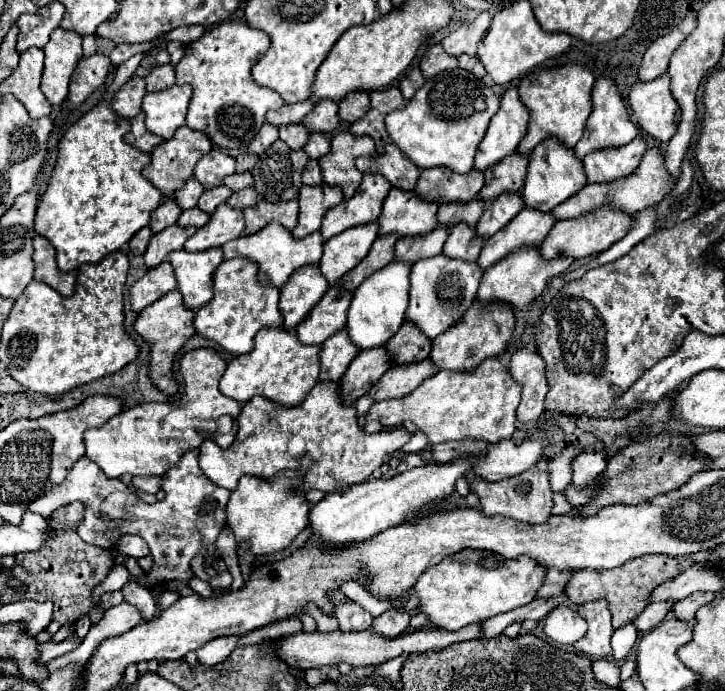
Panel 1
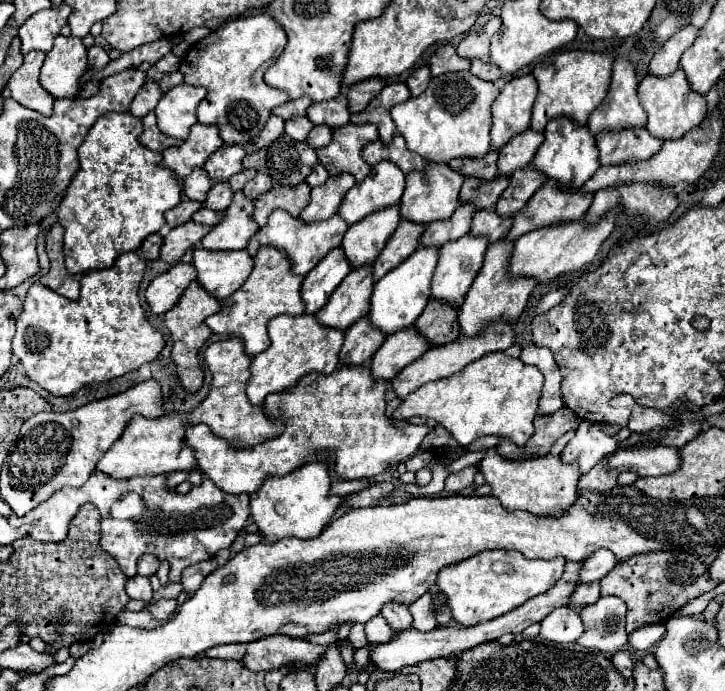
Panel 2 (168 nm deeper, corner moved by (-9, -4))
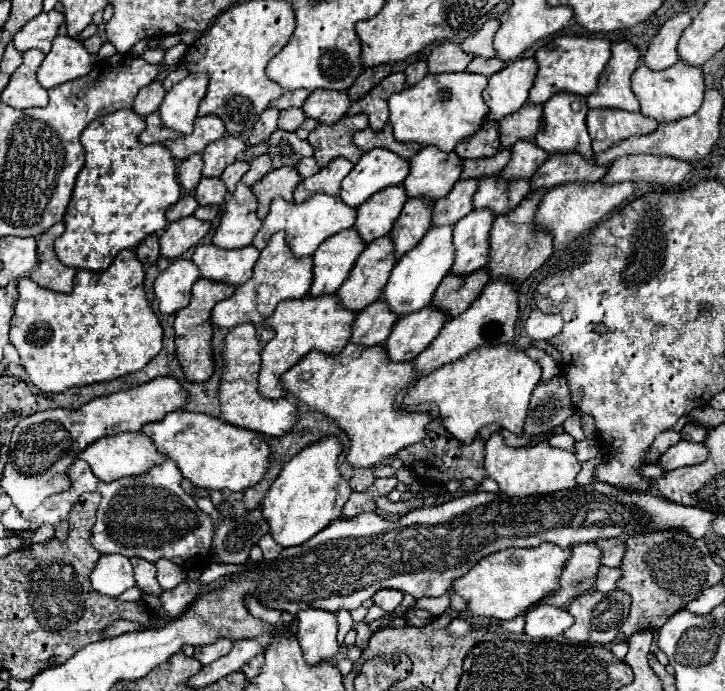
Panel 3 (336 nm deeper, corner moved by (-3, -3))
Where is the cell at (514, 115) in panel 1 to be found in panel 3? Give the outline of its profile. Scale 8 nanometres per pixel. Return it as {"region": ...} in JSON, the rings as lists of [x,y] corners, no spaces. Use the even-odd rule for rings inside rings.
{"region":[[[534,58],[514,60],[504,70],[492,74],[490,80],[488,80],[488,86],[484,90],[484,102],[488,104],[488,110],[490,110],[488,112],[488,118],[494,120],[494,122],[500,122],[504,116],[510,116],[510,114],[518,112],[524,106],[524,102],[528,100],[528,90],[532,88],[534,76],[536,76]]]}

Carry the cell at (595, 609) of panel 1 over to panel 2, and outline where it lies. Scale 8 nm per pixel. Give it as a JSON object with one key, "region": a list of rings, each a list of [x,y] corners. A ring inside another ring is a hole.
{"region":[[[600,597],[598,603],[586,605],[580,611],[584,621],[584,635],[576,641],[586,649],[614,655],[624,649],[628,633],[624,631],[626,603],[618,597]]]}

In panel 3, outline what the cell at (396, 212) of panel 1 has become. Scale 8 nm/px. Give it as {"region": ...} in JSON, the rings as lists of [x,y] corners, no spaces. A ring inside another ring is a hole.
{"region":[[[426,146],[410,160],[410,174],[402,186],[408,198],[426,198],[436,202],[452,190],[460,178],[460,170],[462,160],[454,152]]]}

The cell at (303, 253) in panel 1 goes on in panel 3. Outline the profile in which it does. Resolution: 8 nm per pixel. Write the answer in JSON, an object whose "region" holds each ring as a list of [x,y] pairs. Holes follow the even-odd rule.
{"region":[[[314,194],[312,198],[308,198],[302,204],[294,204],[294,202],[286,202],[282,198],[274,198],[274,202],[270,204],[270,212],[262,222],[262,228],[256,232],[252,246],[262,250],[268,244],[268,238],[274,232],[284,232],[286,234],[286,244],[290,246],[290,250],[294,252],[296,258],[308,258],[314,254],[314,250],[332,234],[338,234],[342,230],[348,230],[354,226],[356,220],[356,210],[346,206],[340,196],[328,196],[328,194]]]}

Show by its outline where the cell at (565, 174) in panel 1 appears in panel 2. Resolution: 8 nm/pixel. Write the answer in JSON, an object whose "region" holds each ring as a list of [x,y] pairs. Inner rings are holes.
{"region":[[[556,117],[548,121],[548,127],[544,129],[544,143],[542,147],[536,151],[534,157],[534,167],[542,173],[546,173],[548,179],[558,181],[560,185],[566,185],[570,189],[580,189],[580,185],[584,185],[600,167],[598,161],[598,147],[596,147],[596,139],[594,135],[588,131],[586,125],[578,125],[576,121],[568,119],[568,117]]]}

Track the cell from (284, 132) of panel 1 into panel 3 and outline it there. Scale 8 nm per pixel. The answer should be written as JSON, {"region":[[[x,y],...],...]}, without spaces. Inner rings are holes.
{"region":[[[288,108],[288,110],[282,110],[282,112],[280,112],[278,128],[280,128],[280,130],[294,132],[304,120],[306,120],[306,116],[304,116],[304,112],[302,112],[300,108]]]}

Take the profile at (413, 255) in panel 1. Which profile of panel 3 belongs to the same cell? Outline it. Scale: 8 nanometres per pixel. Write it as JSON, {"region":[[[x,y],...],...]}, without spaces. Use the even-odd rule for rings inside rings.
{"region":[[[460,180],[446,198],[440,198],[432,208],[432,226],[454,226],[460,218],[472,212],[472,196],[478,180]]]}

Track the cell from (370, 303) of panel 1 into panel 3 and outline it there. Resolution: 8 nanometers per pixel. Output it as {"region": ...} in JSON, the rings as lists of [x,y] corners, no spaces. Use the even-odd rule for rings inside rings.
{"region":[[[452,226],[430,228],[426,232],[426,236],[418,242],[418,246],[414,246],[414,250],[410,250],[396,262],[396,266],[392,268],[392,274],[382,290],[382,300],[388,304],[390,312],[396,316],[406,316],[406,314],[426,308],[434,296],[434,290],[442,282],[442,278],[448,274],[452,262],[454,262]]]}

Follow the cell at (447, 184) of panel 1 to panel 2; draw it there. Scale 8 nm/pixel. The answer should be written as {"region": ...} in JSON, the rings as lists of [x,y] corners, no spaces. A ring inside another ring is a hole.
{"region":[[[490,149],[480,159],[452,159],[450,167],[460,171],[460,173],[464,173],[464,175],[474,175],[474,177],[482,177],[482,179],[490,181],[498,173],[496,159],[498,159],[498,151]]]}

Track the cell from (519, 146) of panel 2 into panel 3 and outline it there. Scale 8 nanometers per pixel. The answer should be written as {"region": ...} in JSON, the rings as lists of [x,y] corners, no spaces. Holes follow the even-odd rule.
{"region":[[[526,104],[522,110],[510,114],[510,118],[502,118],[500,122],[500,150],[512,148],[520,140],[534,140],[542,120],[542,106]]]}

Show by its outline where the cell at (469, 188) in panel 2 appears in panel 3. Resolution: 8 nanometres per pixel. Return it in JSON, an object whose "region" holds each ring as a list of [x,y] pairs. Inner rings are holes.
{"region":[[[502,150],[492,158],[482,158],[482,160],[464,160],[462,164],[462,180],[470,178],[488,178],[488,176],[498,176],[504,166],[510,160],[510,150]]]}

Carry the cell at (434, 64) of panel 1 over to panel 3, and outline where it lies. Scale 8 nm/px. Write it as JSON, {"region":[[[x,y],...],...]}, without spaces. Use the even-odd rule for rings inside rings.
{"region":[[[444,42],[438,44],[430,56],[428,56],[428,72],[430,74],[442,74],[442,72],[462,72],[468,62],[472,60],[470,54],[464,54],[460,50],[460,44]]]}

